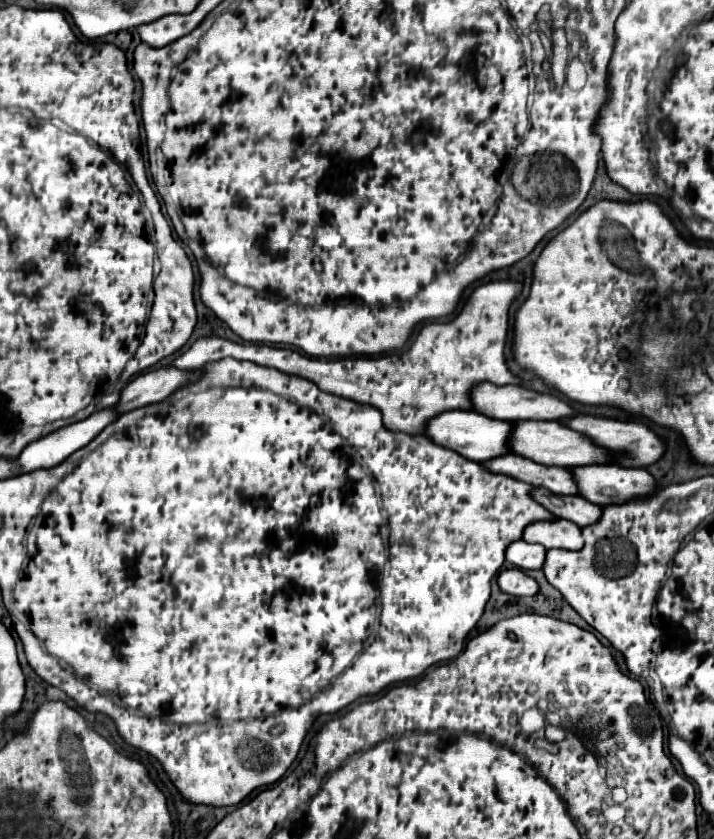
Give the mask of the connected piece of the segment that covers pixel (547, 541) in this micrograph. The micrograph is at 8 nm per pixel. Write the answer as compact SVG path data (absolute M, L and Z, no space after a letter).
M538 520L524 530L524 540L542 544L544 548L566 548L580 550L582 534L580 528L568 520Z

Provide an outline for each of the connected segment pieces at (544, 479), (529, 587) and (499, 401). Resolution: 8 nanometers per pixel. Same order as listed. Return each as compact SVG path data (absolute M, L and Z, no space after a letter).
M504 454L500 458L486 460L482 462L482 466L494 474L506 474L532 486L544 486L554 494L578 494L578 488L574 486L568 468L542 466L516 454Z
M508 568L498 572L496 582L502 592L512 596L534 596L538 592L538 582L518 568Z
M478 382L474 384L474 388L470 390L470 402L472 408L484 416L490 418L498 418L498 420L508 420L508 422L516 422L516 420L560 420L562 416L572 416L574 410L562 402L556 396L550 394L538 394L526 388L520 388L516 384L506 384L506 386L496 386L492 382Z

